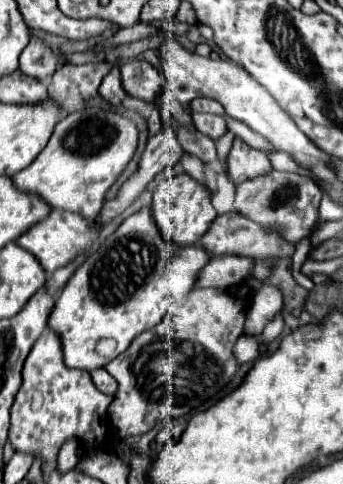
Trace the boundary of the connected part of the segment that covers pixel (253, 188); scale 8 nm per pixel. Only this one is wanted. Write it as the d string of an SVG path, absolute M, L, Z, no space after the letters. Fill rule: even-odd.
M270 171L268 175L248 179L240 183L236 189L236 209L240 213L244 213L248 219L254 219L260 225L278 227L282 235L292 243L298 243L312 231L318 217L320 199L322 191L310 177L282 171Z

